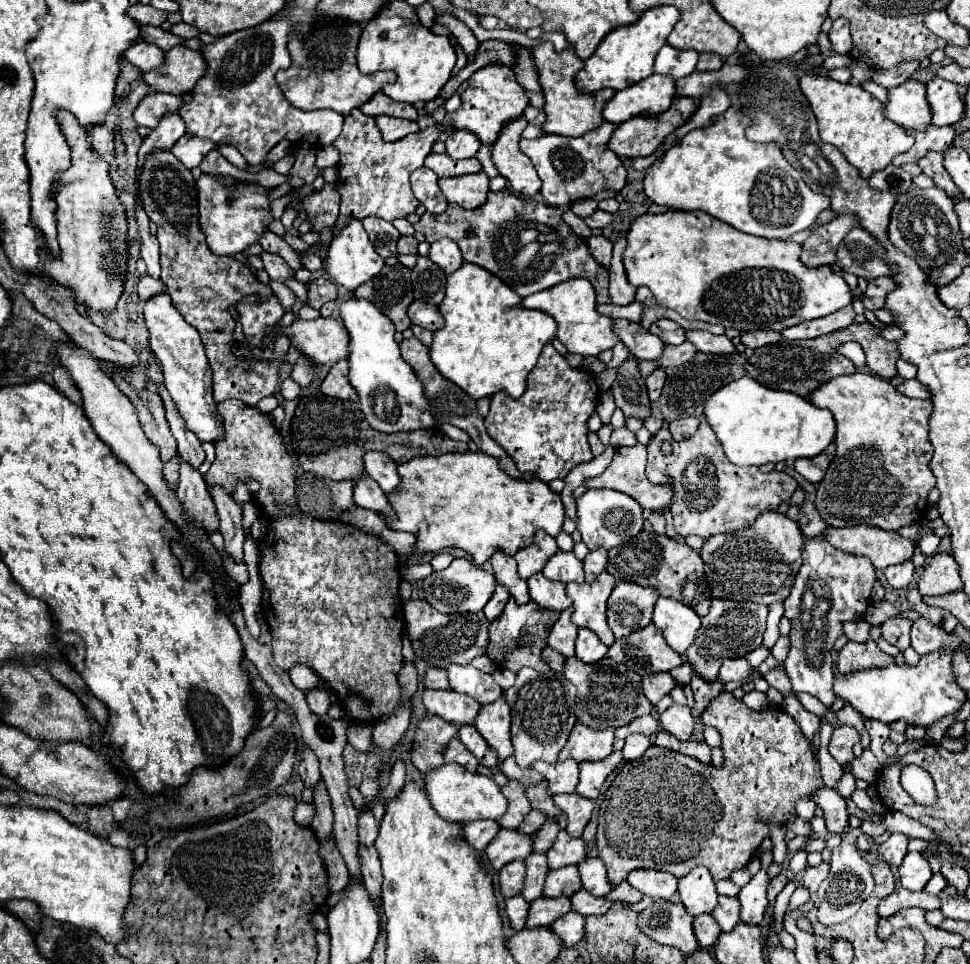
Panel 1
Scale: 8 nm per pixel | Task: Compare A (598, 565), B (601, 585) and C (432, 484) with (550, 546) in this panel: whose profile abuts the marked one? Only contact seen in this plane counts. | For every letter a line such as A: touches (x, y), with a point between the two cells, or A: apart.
A: apart
B: apart
C: touches (532, 539)

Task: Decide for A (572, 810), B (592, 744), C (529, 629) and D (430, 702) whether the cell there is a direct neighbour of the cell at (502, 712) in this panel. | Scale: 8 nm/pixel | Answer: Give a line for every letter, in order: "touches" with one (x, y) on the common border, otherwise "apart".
A: apart
B: apart
C: apart
D: touches (476, 714)

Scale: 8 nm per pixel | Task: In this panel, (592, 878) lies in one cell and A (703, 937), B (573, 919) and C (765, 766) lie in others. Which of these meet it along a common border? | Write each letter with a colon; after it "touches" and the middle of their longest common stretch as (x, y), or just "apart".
A: apart
B: apart
C: touches (605, 870)

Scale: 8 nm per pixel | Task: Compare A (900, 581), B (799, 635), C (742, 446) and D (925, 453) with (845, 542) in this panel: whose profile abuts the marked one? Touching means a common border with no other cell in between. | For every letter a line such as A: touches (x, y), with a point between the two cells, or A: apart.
A: touches (896, 563)
B: touches (850, 553)
C: apart
D: touches (860, 524)

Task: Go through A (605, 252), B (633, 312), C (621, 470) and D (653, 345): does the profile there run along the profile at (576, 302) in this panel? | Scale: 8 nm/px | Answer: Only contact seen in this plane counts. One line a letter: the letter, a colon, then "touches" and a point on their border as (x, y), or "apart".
A: apart
B: touches (602, 314)
C: apart
D: touches (614, 332)

